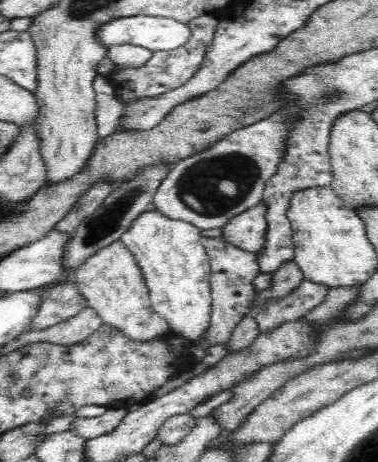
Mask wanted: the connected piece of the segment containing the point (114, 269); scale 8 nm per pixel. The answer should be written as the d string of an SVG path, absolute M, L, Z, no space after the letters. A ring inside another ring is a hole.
M120 239L90 255L73 273L73 281L86 297L88 306L98 313L104 323L119 329L133 341L147 343L153 339L163 339L170 333L167 320L153 309L143 272L135 256Z

